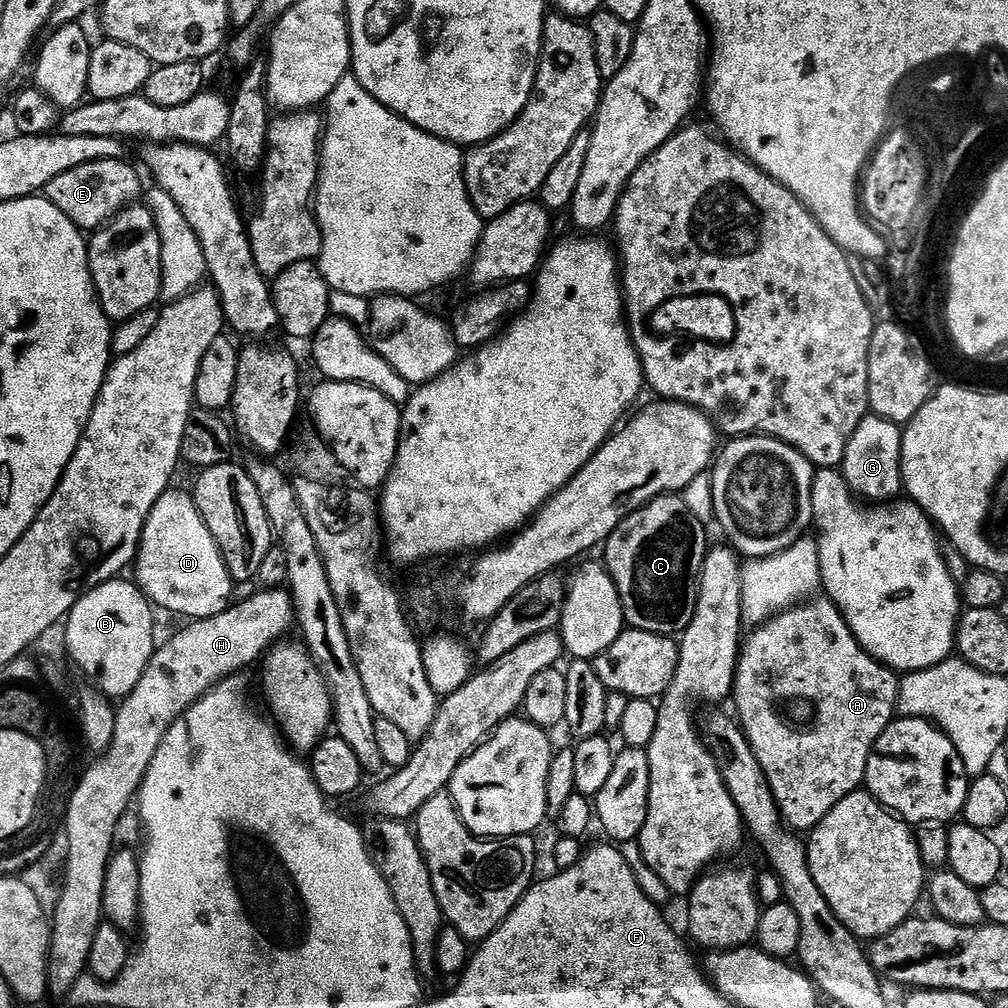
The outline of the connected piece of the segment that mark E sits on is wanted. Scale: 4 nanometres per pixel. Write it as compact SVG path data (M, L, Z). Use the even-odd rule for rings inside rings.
M127 159L99 160L86 162L86 166L74 166L74 170L66 170L66 174L58 174L54 182L46 189L46 198L70 222L74 222L81 230L99 230L105 224L116 219L125 208L131 208L141 199L140 176L127 164Z

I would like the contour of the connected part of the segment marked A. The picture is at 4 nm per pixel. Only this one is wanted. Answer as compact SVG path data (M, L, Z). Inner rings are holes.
M827 598L817 599L807 606L797 606L753 632L756 633L749 642L747 639L739 654L731 693L740 711L738 720L770 782L776 801L780 803L780 811L788 826L794 830L811 830L826 818L826 814L830 814L830 810L834 810L834 806L838 806L838 802L842 802L842 798L864 784L872 748L894 719L900 680L897 673L876 661L856 641L844 615ZM779 700L813 700L816 703L816 725L805 732L791 728L775 712Z

